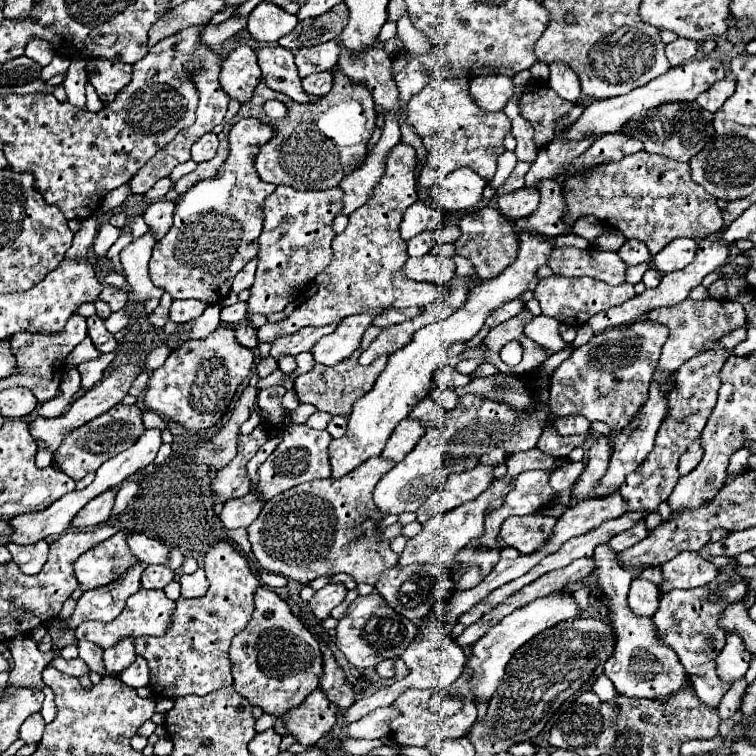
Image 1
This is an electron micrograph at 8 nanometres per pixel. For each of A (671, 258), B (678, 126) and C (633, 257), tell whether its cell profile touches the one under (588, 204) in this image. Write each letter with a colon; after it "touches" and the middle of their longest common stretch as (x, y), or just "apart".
A: touches (671, 242)
B: touches (664, 156)
C: touches (641, 241)

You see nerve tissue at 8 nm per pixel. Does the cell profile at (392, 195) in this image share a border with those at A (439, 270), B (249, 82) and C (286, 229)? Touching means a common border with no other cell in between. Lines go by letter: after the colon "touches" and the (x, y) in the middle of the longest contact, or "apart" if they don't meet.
A: touches (414, 280)
B: apart
C: touches (330, 260)

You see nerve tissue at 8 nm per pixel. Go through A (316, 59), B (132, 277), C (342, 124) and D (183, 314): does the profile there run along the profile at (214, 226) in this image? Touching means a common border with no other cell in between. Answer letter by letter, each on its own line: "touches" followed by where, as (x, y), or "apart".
A: apart
B: touches (148, 270)
C: touches (260, 146)
D: touches (192, 298)

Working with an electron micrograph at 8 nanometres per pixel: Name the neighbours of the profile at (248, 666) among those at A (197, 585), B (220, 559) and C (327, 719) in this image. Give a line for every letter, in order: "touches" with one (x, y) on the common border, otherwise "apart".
A: apart
B: touches (239, 633)
C: touches (300, 704)

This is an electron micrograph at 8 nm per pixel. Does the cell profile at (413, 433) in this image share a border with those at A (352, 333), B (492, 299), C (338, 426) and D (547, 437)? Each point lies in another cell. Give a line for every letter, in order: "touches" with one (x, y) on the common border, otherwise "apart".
A: apart
B: touches (392, 433)
C: apart
D: apart

